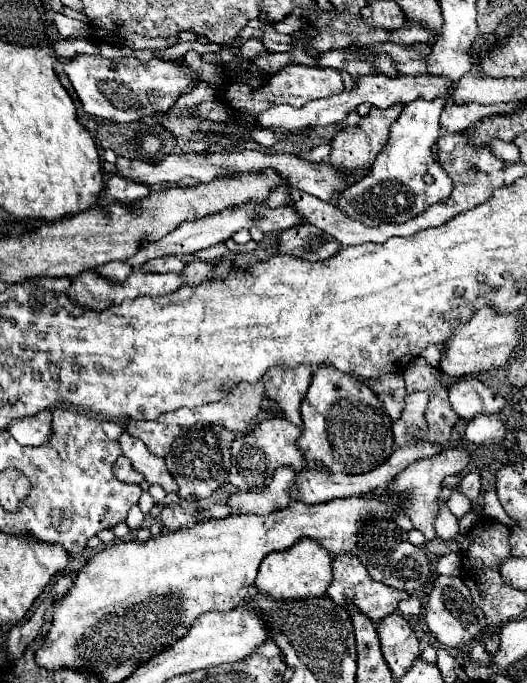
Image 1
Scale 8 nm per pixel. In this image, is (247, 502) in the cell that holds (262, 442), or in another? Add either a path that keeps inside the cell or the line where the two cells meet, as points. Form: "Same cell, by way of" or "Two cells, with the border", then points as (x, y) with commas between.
Two cells, with the border (235, 490), (245, 493), (263, 492), (264, 488), (267, 488), (271, 482), (273, 473), (282, 466), (292, 466), (298, 472)

